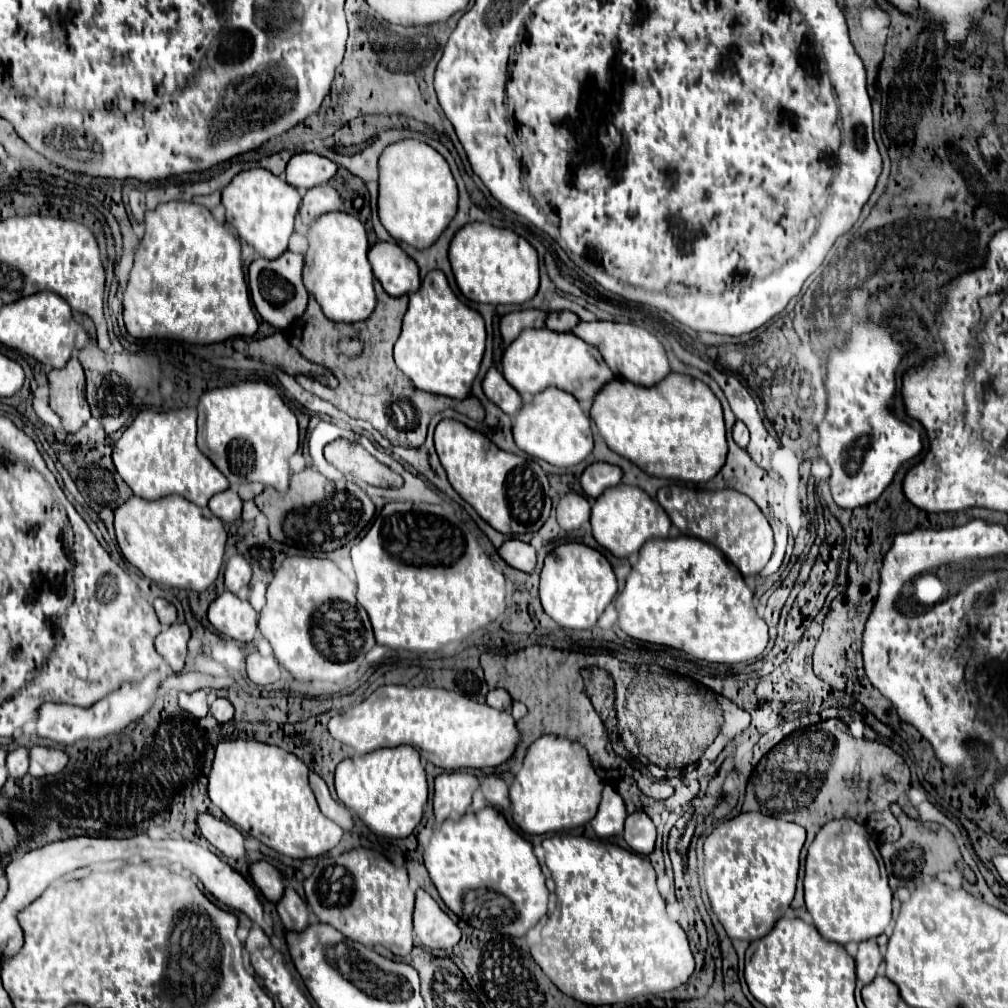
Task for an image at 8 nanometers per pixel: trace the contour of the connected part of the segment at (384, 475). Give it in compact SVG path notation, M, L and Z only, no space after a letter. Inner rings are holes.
M337 439L325 447L327 461L341 473L349 473L375 487L401 487L403 479L387 465L379 463L359 443Z

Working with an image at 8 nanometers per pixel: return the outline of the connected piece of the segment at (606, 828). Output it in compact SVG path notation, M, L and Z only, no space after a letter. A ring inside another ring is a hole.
M605 785L599 811L593 817L593 821L591 821L593 831L599 837L621 835L623 833L625 817L627 817L627 813L625 813L625 803L623 803L621 795L611 785Z

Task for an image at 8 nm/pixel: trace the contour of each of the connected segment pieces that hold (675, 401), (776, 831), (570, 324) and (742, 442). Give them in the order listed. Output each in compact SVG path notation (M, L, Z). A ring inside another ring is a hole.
M669 373L653 387L613 379L597 393L591 417L609 449L653 477L707 483L719 473L727 457L721 401L709 385L689 375Z
M741 813L707 835L703 843L705 889L713 913L731 939L761 939L783 917L795 895L803 843L801 825L763 813Z
M561 311L561 313L549 313L547 317L547 329L559 331L559 333L569 333L573 327L579 323L579 317L571 311Z
M737 421L735 427L733 427L733 439L735 439L735 443L737 443L741 449L745 449L747 443L749 443L749 431L747 431L747 427L745 427L741 421Z

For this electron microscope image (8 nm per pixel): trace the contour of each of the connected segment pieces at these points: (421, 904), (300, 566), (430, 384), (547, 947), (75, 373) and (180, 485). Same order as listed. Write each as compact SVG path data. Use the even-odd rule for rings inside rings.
M417 889L413 925L415 925L415 933L421 941L421 945L425 945L429 949L449 951L461 939L461 929L437 905L437 901L423 889Z
M287 557L287 559L283 561L283 565L279 567L279 571L275 573L273 581L271 581L269 587L267 587L267 603L265 603L265 607L261 609L261 613L259 613L259 629L261 629L263 637L271 643L273 653L275 653L279 665L285 667L297 681L315 681L315 679L317 679L317 681L333 681L333 683L337 683L337 681L345 679L349 673L355 673L355 671L359 669L359 665L363 663L367 651L375 645L375 637L373 637L373 629L371 629L369 617L367 617L365 609L357 603L355 591L357 591L357 585L355 585L333 561L329 561L329 559L317 559L317 557Z
M429 271L421 289L409 295L403 331L395 343L395 363L421 391L467 399L485 353L483 317L461 303L451 291L443 271Z
M553 835L543 841L543 847L555 881L557 909L543 927L541 941L531 947L531 957L559 991L589 1005L613 1005L687 983L695 969L693 953L681 925L665 913L665 901L657 891L649 861L619 845L584 835Z
M77 355L63 369L53 369L47 377L51 385L51 409L63 419L65 431L75 433L91 417L85 399L85 373Z
M151 409L139 411L139 415L133 419L133 423L125 429L121 439L113 447L115 469L137 497L153 501L177 493L199 507L207 507L209 499L215 493L229 489L229 481L199 451L195 435L197 435L195 409L179 409L167 413L157 413Z

